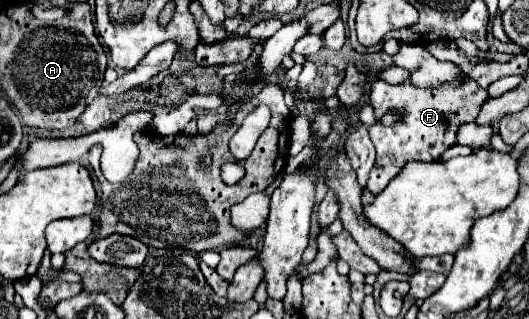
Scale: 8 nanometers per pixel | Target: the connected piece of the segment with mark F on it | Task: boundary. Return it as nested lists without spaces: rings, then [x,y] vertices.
[[[467,78],[467,82],[461,88],[439,86],[431,92],[413,88],[411,80],[407,80],[401,86],[393,86],[393,84],[387,84],[385,80],[377,80],[371,84],[369,98],[377,118],[381,118],[391,108],[397,108],[403,114],[403,120],[393,128],[385,128],[381,124],[375,124],[369,128],[371,142],[375,144],[375,150],[377,150],[377,162],[369,176],[367,188],[373,194],[379,194],[403,170],[407,162],[413,162],[413,160],[437,162],[441,154],[455,144],[455,130],[463,122],[473,122],[477,118],[481,104],[487,100],[487,90],[479,88],[471,78]]]

